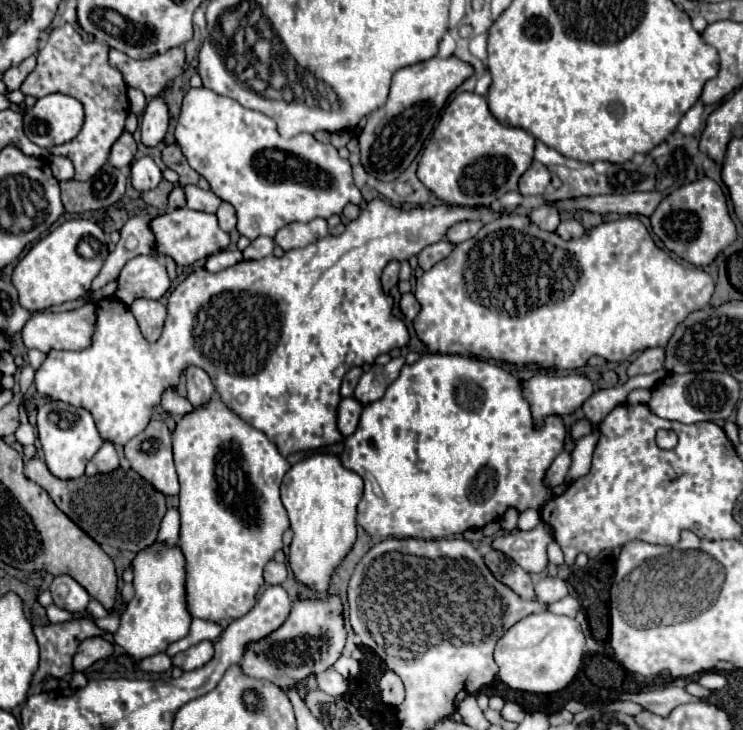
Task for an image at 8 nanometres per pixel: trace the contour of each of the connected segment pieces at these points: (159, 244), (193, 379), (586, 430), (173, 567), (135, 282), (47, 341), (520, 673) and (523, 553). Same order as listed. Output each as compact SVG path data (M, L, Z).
M176 208L164 212L162 216L156 216L154 220L150 220L150 230L156 238L154 252L158 256L170 256L178 266L190 266L196 260L208 258L230 244L230 236L218 228L214 214L196 212L190 208Z
M198 366L186 368L186 390L192 406L202 406L214 396L214 386L210 376Z
M578 420L574 426L572 426L572 430L570 430L570 434L572 434L572 442L578 442L582 436L586 436L586 434L590 434L592 432L592 422L590 420Z
M156 542L152 548L148 548L148 552L136 554L132 560L132 570L136 594L120 618L120 628L114 634L114 642L134 660L142 660L164 652L168 644L184 638L188 634L192 616L186 608L186 574L180 548L164 548L164 544Z
M136 256L124 264L118 276L118 288L114 298L130 306L138 298L160 300L160 296L170 288L166 266L154 256Z
M86 304L78 310L68 310L68 312L38 312L34 316L36 318L30 318L22 328L22 340L26 348L50 352L50 350L86 350L92 346L94 322L96 322L94 304Z
M538 612L516 622L496 644L494 660L500 668L498 678L512 690L550 694L568 686L576 676L584 654L584 634L570 616Z
M540 522L536 530L530 532L510 532L496 536L492 540L492 548L510 556L526 572L544 572L548 566L546 546L552 540L552 532L548 532L548 526Z

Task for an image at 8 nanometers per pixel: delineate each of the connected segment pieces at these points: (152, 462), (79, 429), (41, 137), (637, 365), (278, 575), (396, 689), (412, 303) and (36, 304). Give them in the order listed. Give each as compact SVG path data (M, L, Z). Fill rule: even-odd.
M150 420L144 432L126 442L124 454L130 468L138 472L164 496L178 494L178 476L172 460L170 430L162 420Z
M46 402L38 408L38 436L42 442L42 450L46 456L48 470L62 480L74 480L84 476L84 468L90 462L90 458L100 450L104 444L94 418L88 410L70 406L66 402Z
M48 94L24 114L24 134L42 148L70 142L84 124L82 104L66 94Z
M650 348L644 350L630 366L628 366L628 376L636 374L652 374L660 370L664 364L664 348Z
M270 560L268 564L266 564L266 568L264 568L264 580L266 580L266 584L268 586L272 586L272 584L282 584L284 580L286 580L286 564L278 564L278 562L274 562L274 560Z
M386 672L380 678L378 686L380 686L380 696L382 696L384 704L400 706L404 702L404 684L394 672Z
M412 292L402 294L402 298L400 298L400 312L404 314L406 320L412 320L418 314L418 304L416 304L416 298L414 298Z
M68 220L60 224L54 232L38 240L30 252L18 262L18 266L12 272L12 284L18 290L20 304L28 312L38 312L50 306L60 306L68 300L76 300L82 294L90 290L92 280L98 276L106 256L108 256L108 246L106 246L106 236L100 230L98 224L90 220ZM88 242L90 244L90 256L80 254L80 244Z

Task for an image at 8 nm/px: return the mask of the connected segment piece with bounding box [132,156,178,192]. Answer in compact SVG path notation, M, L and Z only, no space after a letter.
M140 158L132 162L132 186L140 192L156 188L162 180L170 180L176 184L178 176L170 169L160 170L152 158Z

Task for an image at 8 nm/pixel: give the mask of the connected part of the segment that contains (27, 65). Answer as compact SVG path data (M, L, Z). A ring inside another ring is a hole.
M28 56L26 60L22 60L18 66L12 66L4 72L4 84L8 88L8 92L14 92L22 86L22 82L26 80L26 76L34 70L36 66L36 58L34 56Z

